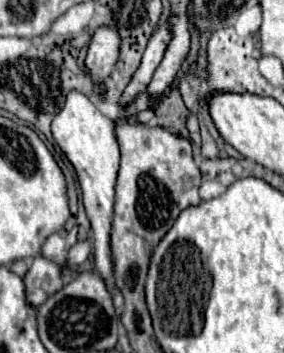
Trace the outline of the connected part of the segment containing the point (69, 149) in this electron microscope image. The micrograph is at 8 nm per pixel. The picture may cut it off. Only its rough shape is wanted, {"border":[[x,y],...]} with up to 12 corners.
{"border":[[70,91],[52,135],[74,165],[94,267],[114,295],[114,121]]}

